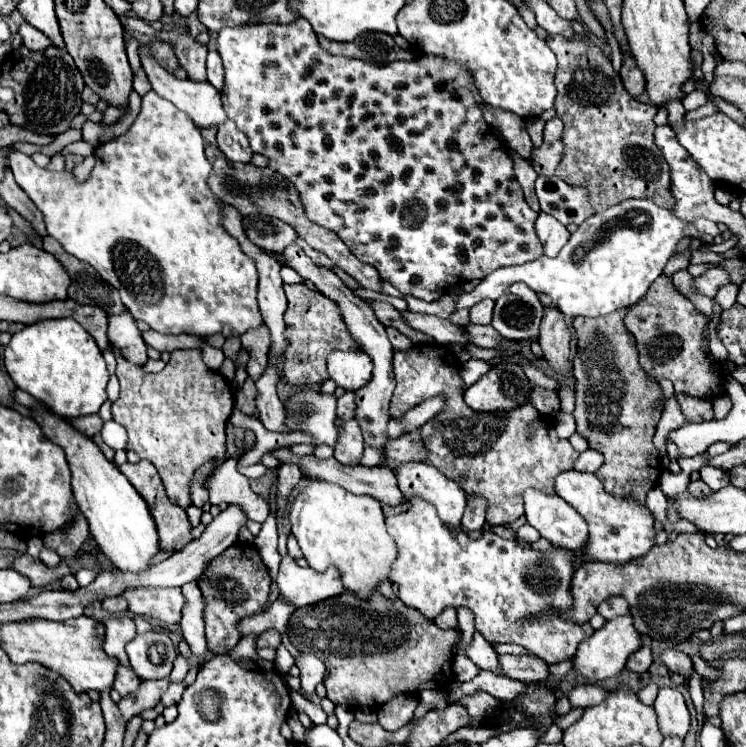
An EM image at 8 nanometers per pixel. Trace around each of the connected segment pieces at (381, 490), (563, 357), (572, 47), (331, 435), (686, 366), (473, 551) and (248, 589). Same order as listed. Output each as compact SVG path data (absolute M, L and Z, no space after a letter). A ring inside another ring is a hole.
M275 448L271 454L273 454L281 464L295 464L295 466L299 466L299 470L301 470L301 474L303 474L305 478L337 484L337 486L349 490L351 494L367 494L367 496L373 496L375 500L379 500L379 502L385 504L385 506L399 506L399 504L403 504L403 494L399 492L399 486L395 484L395 474L393 474L389 468L345 466L345 464L337 462L335 458L319 460L319 458L315 458L315 456L297 456L297 454L293 454L289 448Z
M545 308L543 324L541 324L541 334L537 338L543 350L543 360L549 362L549 366L563 374L569 376L569 342L571 342L571 330L563 320L563 314L553 308Z
M549 36L547 44L553 48L559 60L559 68L555 74L555 86L557 86L555 110L557 118L561 118L565 124L563 128L565 150L563 150L563 160L555 170L555 176L559 176L563 182L571 186L587 188L589 202L595 214L629 198L647 198L661 208L671 208L669 168L653 138L655 132L653 116L657 114L657 108L631 98L623 88L619 74L613 70L609 58L583 36L577 36L571 42L563 40L561 36Z
M299 388L295 396L285 404L287 424L291 430L303 430L315 436L317 444L335 446L337 442L337 398L333 394L321 394L313 388Z
M659 276L659 280L651 284L647 296L629 308L625 326L635 336L639 364L653 382L667 378L673 382L675 392L691 394L697 398L717 398L723 394L723 368L713 368L707 362L705 352L701 350L701 332L705 326L705 318L683 294L675 290L671 278Z
M409 500L409 510L385 520L387 532L393 536L399 548L399 558L391 570L391 582L399 586L397 594L401 602L409 608L419 610L427 620L435 620L445 608L467 608L473 612L475 630L491 644L511 642L535 652L547 664L563 662L573 658L579 642L593 634L589 622L577 624L561 616L561 612L573 606L571 578L573 578L573 558L575 554L567 548L553 546L547 552L521 546L515 538L507 540L497 534L483 534L479 540L471 540L461 528L447 528L435 508L425 500Z
M233 544L225 550L221 556L209 562L203 576L197 580L197 586L203 594L203 620L205 620L205 634L207 634L207 646L215 654L227 654L237 646L241 640L239 630L235 628L237 622L245 616L257 614L269 596L271 576L265 568L259 550L253 544ZM231 552L231 554L225 554ZM235 572L235 574L233 574Z

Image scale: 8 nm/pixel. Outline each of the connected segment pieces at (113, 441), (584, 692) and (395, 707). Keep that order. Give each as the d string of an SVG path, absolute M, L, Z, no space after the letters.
M109 420L105 422L103 430L101 430L101 436L103 436L103 442L113 448L113 450L125 450L127 448L127 432L121 424L117 424L115 420Z
M583 684L577 686L569 692L569 700L573 708L589 708L589 706L597 706L605 700L607 690L599 684Z
M399 694L391 698L387 704L379 708L379 724L385 730L399 730L403 724L407 724L413 716L413 708L419 704L419 700L411 694Z

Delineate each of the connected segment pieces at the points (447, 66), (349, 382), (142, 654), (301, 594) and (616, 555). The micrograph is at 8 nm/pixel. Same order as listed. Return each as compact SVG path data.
M297 18L291 24L247 24L239 28L223 28L217 44L225 66L225 88L221 92L221 102L229 120L233 120L249 138L251 150L263 154L269 160L267 166L285 176L297 188L305 214L311 222L333 230L359 260L371 264L379 272L381 280L393 284L401 294L433 302L449 288L455 288L467 280L483 280L483 276L497 268L525 264L543 256L543 246L533 230L537 214L531 212L523 198L519 182L515 180L513 160L503 150L501 140L487 132L487 122L483 120L481 112L483 102L467 66L433 54L421 54L413 60L397 60L383 66L333 56L319 46L317 34L303 18Z
M331 352L327 360L331 380L345 392L355 392L371 380L373 362L363 352Z
M163 632L137 634L127 644L129 664L141 680L155 680L171 674L175 646Z
M291 556L281 560L275 582L279 588L279 598L295 608L309 606L343 592L343 584L335 568L329 568L323 574L315 574L311 568L297 566Z
M575 470L563 472L557 476L555 492L567 504L579 510L581 516L587 520L589 524L589 544L585 548L587 556L593 556L603 562L627 562L627 560L635 560L647 554L649 548L655 546L651 510L647 506L641 506L635 500L615 498L607 494L595 474L585 474L585 472L575 472Z

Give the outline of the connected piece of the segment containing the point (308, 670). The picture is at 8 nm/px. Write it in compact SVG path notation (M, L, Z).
M301 654L299 660L297 660L297 666L301 670L301 690L303 690L303 696L309 698L315 694L315 686L319 682L323 682L323 672L325 672L325 664L315 658L315 656L305 656Z

